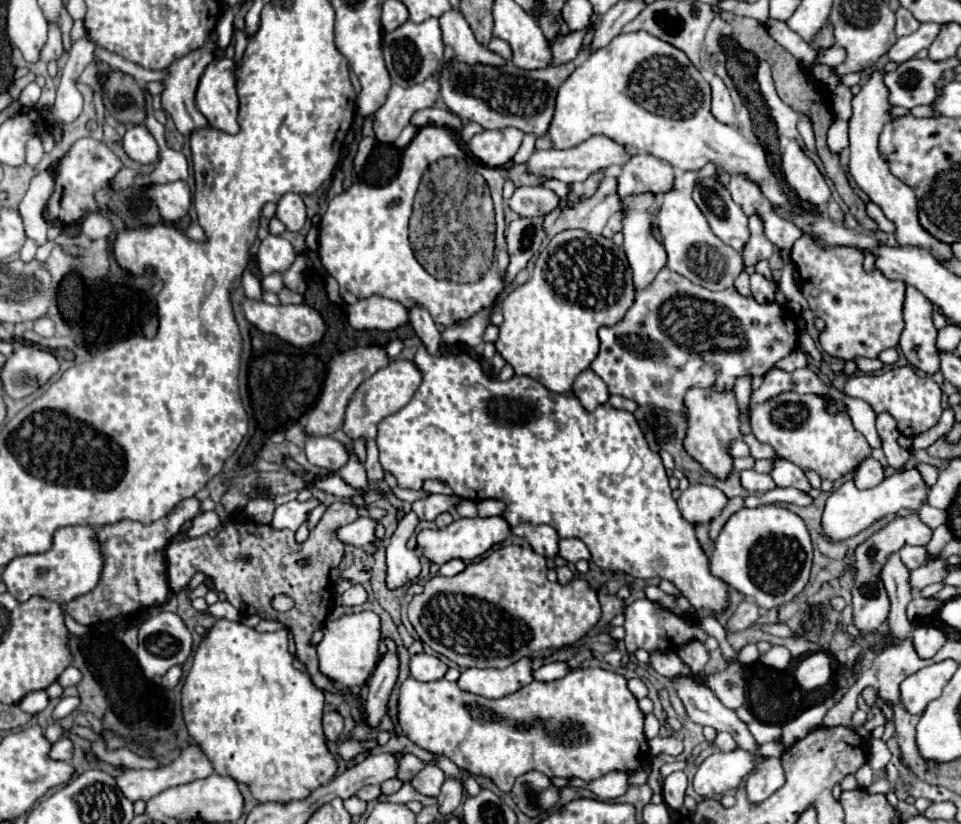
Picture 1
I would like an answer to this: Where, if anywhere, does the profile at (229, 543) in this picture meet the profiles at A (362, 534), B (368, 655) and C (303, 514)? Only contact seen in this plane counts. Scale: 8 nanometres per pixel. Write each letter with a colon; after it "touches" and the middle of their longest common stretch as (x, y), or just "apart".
A: touches (341, 526)
B: touches (320, 670)
C: touches (281, 528)

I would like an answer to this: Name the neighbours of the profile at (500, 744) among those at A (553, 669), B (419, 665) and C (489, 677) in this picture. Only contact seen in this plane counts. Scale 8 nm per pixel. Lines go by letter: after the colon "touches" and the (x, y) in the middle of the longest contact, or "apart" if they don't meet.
A: touches (551, 680)
B: touches (425, 682)
C: touches (491, 698)

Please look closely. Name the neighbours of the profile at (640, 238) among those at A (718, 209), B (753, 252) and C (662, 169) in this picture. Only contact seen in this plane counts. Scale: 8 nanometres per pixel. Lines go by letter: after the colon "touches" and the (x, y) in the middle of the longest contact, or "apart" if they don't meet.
A: apart
B: apart
C: touches (641, 192)

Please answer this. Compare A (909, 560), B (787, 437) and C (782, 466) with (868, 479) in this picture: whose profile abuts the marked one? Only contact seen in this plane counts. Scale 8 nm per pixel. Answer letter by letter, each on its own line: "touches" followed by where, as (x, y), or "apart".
A: apart
B: touches (864, 459)
C: apart

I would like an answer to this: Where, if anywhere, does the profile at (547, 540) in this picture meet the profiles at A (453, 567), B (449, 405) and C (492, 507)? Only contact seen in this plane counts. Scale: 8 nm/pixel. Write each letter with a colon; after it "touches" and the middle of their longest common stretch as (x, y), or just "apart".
A: apart
B: touches (539, 524)
C: apart

